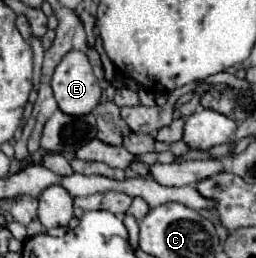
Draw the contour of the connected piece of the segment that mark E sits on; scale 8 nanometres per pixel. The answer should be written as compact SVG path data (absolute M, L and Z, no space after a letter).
M82 51L64 55L52 77L54 97L58 107L70 115L88 115L98 103L102 89L92 73L88 57Z

